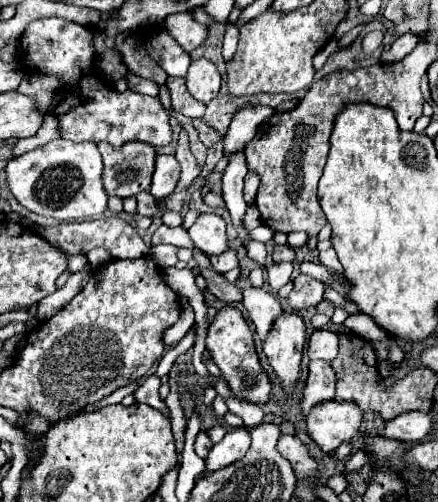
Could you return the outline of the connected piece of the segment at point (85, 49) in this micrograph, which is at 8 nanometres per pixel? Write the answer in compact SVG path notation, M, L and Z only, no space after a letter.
M59 17L35 19L31 21L21 35L21 49L25 63L39 73L53 73L61 79L63 85L77 89L81 105L71 109L67 115L59 117L61 137L71 141L107 141L113 147L121 147L127 141L145 141L153 147L163 147L171 143L169 115L163 109L157 97L139 95L133 91L117 93L113 87L105 85L95 71L95 47L93 47L95 29L79 25Z

